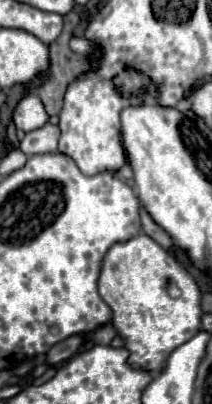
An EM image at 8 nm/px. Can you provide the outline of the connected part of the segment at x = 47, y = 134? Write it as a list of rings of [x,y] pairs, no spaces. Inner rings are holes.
[[[46,123],[40,129],[34,129],[24,135],[20,141],[20,151],[26,155],[36,155],[36,153],[54,153],[58,149],[58,125]]]

